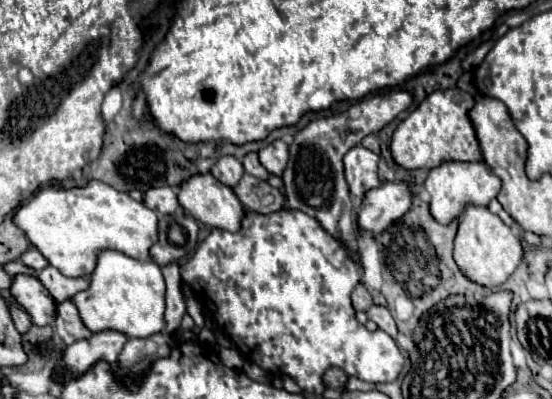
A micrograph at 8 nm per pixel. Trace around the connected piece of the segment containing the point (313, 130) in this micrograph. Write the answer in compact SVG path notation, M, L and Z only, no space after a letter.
M391 88L379 94L369 96L367 100L361 98L359 102L351 104L345 112L335 116L317 116L313 118L303 130L299 130L289 146L289 162L283 170L283 184L289 208L301 210L321 222L321 226L339 238L349 252L359 258L357 254L357 234L353 226L353 206L349 198L349 188L343 176L343 156L359 144L367 134L379 132L387 126L399 112L407 110L413 102L413 92Z

